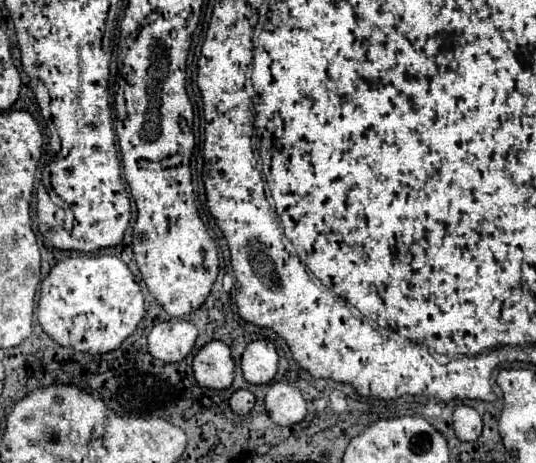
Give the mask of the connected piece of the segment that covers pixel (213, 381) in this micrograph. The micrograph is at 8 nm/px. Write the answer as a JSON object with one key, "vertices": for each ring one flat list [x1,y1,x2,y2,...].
{"vertices":[[211,340,193,358,193,374,199,386,223,390,233,382,233,358,221,340]]}

